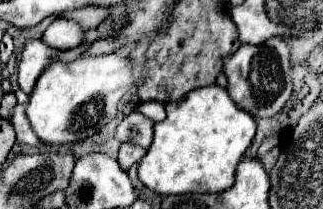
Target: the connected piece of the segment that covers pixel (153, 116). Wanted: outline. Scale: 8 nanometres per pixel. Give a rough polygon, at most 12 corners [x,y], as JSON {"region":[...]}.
{"region":[[140,105],[150,121],[164,119],[164,105]]}

